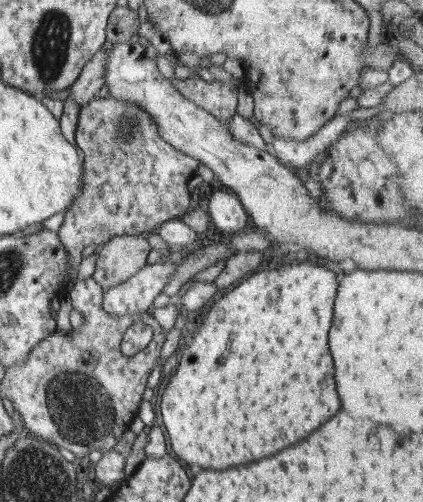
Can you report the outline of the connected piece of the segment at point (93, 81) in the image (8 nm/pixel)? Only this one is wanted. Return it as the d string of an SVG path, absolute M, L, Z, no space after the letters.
M99 50L89 60L88 64L81 71L81 75L77 77L77 81L69 88L68 100L75 100L81 109L88 102L95 99L103 85L105 85L105 64L108 53Z

